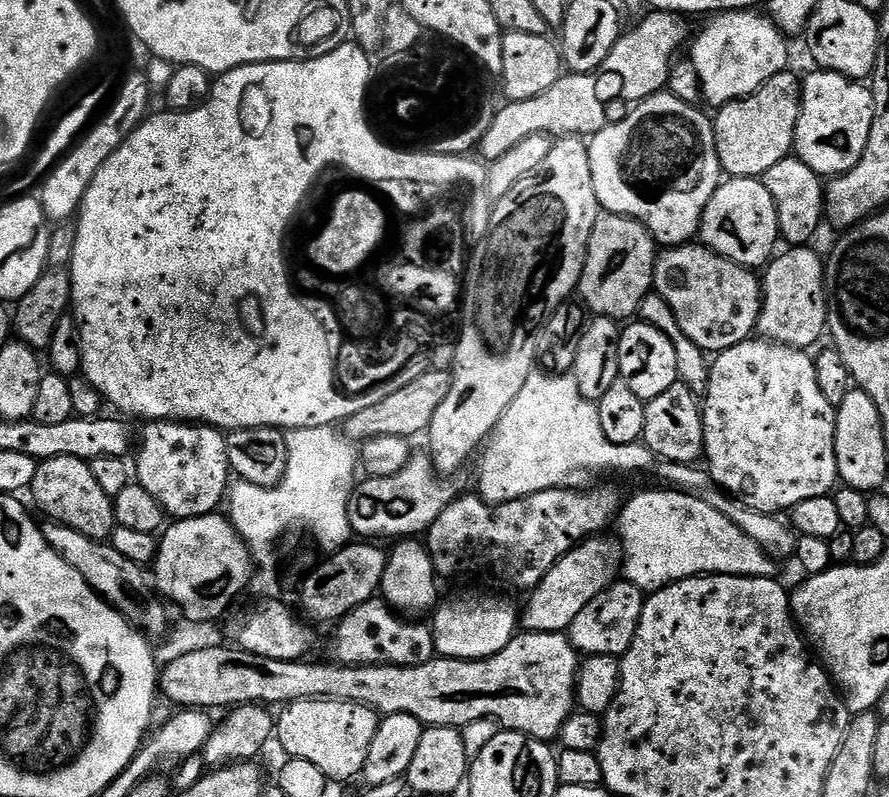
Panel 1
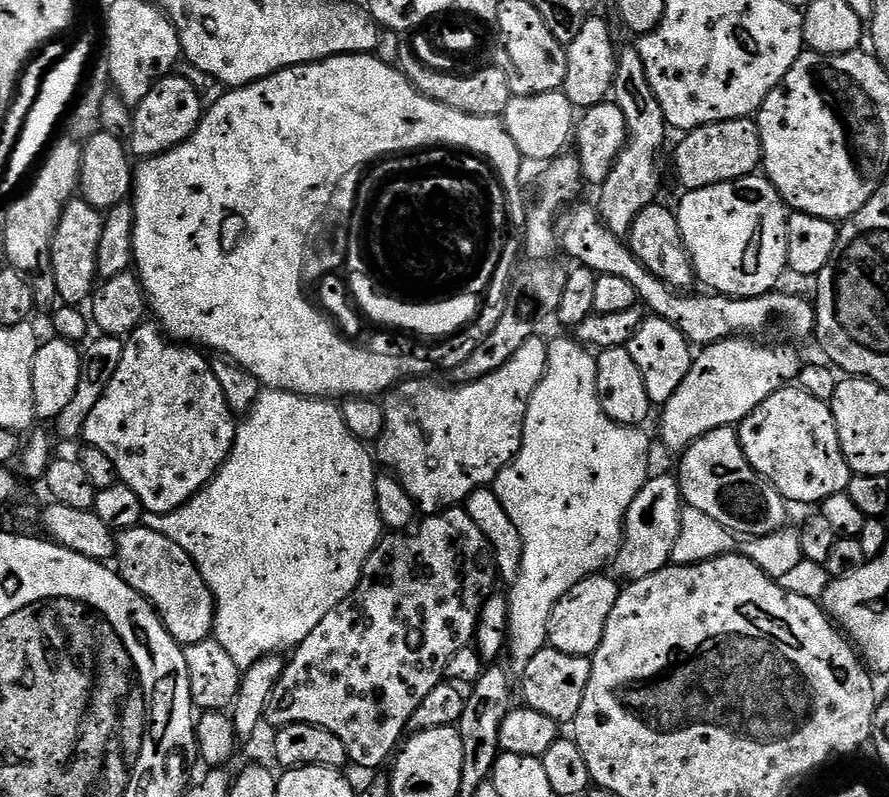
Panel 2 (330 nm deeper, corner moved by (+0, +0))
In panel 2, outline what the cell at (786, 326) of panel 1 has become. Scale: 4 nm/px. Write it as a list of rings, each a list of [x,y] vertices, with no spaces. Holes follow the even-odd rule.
[[[739,334],[701,347],[686,378],[682,378],[682,386],[674,390],[674,398],[662,405],[661,442],[680,454],[710,430],[739,426],[770,394],[791,385],[799,377],[802,359],[792,348],[795,347],[784,342],[771,344]]]

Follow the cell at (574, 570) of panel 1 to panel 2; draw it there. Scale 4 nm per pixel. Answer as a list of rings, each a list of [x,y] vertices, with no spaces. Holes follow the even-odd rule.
[[[653,475],[642,490],[630,502],[630,510],[624,515],[624,534],[610,564],[610,572],[617,581],[641,580],[658,570],[669,567],[674,542],[678,542],[682,497],[680,481],[675,475]]]

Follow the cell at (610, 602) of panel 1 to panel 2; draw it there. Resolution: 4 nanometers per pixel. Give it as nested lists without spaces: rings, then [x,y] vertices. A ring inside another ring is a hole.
[[[597,574],[588,576],[574,590],[566,590],[554,606],[548,623],[548,644],[562,650],[562,654],[591,657],[606,634],[606,622],[610,622],[610,610],[618,602],[621,585],[611,575]]]

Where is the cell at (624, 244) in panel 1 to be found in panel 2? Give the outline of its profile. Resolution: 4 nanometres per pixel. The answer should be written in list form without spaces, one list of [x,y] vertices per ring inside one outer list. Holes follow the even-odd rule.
[[[635,47],[619,49],[610,96],[618,110],[622,110],[626,135],[624,148],[610,174],[598,185],[600,201],[595,201],[594,207],[600,213],[602,223],[615,236],[624,238],[632,231],[634,218],[646,210],[646,206],[657,203],[660,174],[656,170],[656,151],[663,146],[666,133],[662,106],[658,106],[658,98],[654,98],[654,90],[650,90],[642,58]]]

